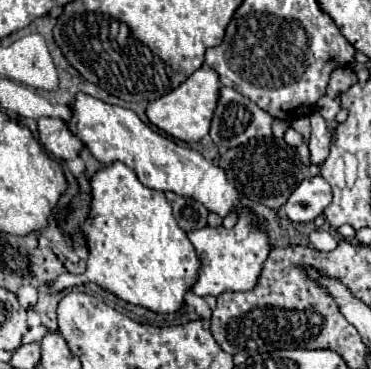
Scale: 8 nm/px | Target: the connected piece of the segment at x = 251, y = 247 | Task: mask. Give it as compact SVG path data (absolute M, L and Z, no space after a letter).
M243 209L239 215L239 221L233 229L225 227L203 227L199 231L189 231L189 239L197 251L197 257L201 261L201 271L195 287L191 289L199 297L219 297L227 291L249 291L255 287L255 279L259 277L259 271L269 255L269 237L265 231L257 231L251 221L257 219L251 209Z

